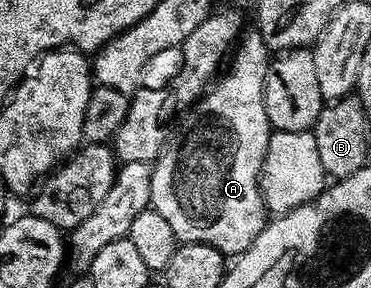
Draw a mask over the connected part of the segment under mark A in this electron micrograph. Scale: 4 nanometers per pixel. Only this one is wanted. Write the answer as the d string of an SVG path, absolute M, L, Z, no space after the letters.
M255 27L248 28L238 38L229 64L216 76L207 92L187 110L179 138L172 140L151 165L150 208L168 221L179 243L205 243L217 247L224 255L244 253L261 235L269 220L269 210L263 203L259 176L273 132L265 115L265 75L273 60L265 40Z

